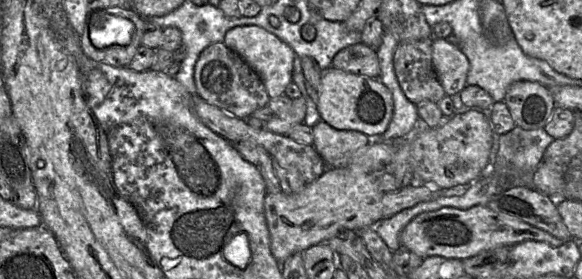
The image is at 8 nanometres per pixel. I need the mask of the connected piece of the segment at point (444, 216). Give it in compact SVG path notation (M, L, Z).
M475 205L465 210L443 207L436 211L421 213L405 226L400 236L401 246L423 259L429 256L466 259L483 251L501 246L514 246L527 240L545 242L552 246L560 246L564 243L542 229L495 212L487 205Z

